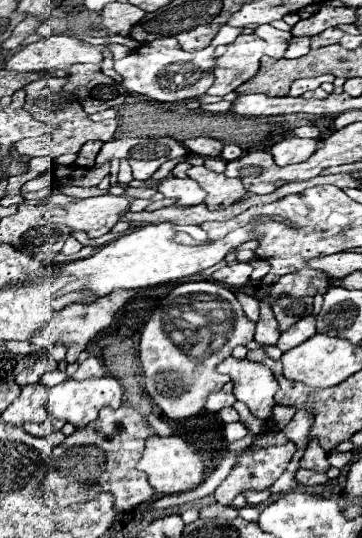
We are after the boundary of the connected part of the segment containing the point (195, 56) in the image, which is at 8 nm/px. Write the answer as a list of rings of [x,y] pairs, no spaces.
[[[164,36],[164,38],[146,42],[142,46],[134,48],[126,58],[122,58],[114,64],[114,70],[122,76],[122,86],[128,92],[142,94],[156,102],[190,100],[190,98],[202,96],[206,92],[206,88],[214,82],[214,74],[212,74],[212,70],[216,66],[214,50],[216,50],[216,46],[210,44],[208,48],[204,48],[200,52],[186,54],[184,50],[180,50],[174,36]]]

